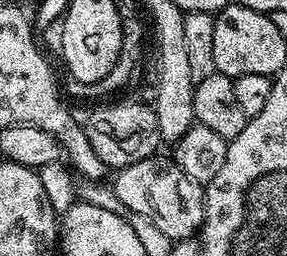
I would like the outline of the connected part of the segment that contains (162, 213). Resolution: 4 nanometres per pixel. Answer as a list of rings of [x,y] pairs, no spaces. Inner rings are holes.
[[[161,157],[144,158],[130,166],[120,167],[114,173],[117,175],[111,181],[111,188],[126,210],[147,216],[163,236],[171,240],[188,240],[205,223],[205,186],[191,180],[191,176],[187,176],[172,157]]]

